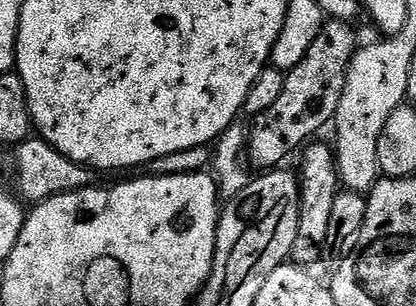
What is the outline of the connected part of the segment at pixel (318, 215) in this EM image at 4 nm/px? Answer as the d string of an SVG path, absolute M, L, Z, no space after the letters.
M313 140L300 151L301 170L301 219L299 232L295 240L291 258L297 264L313 264L321 258L321 249L329 246L329 229L331 228L331 212L335 205L335 196L339 193L339 171L337 169L337 155L334 147L325 142Z

